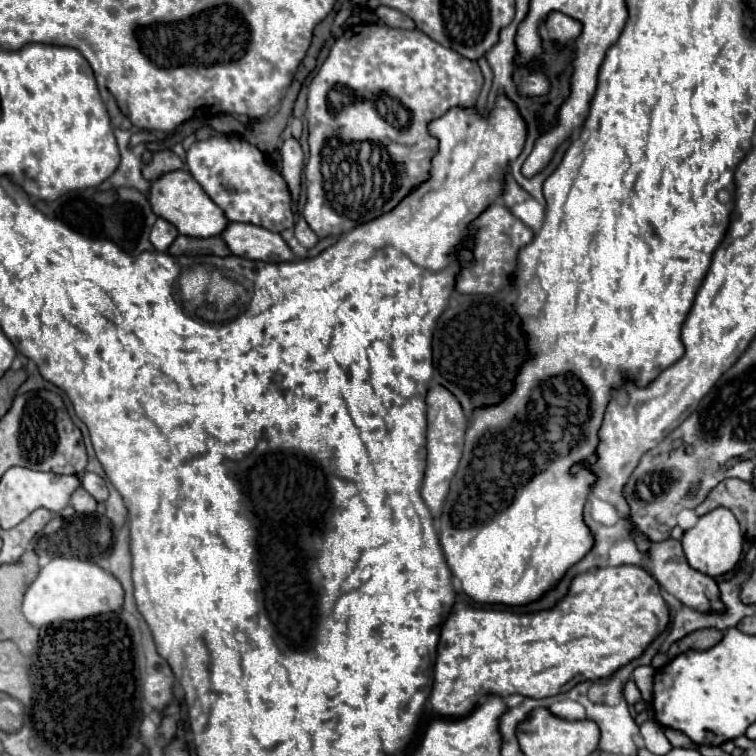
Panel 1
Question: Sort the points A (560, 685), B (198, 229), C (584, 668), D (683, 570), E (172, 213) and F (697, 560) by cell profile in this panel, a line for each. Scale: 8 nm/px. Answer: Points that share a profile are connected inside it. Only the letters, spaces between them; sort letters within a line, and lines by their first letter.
A C
B E
D
F

